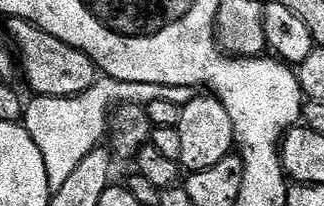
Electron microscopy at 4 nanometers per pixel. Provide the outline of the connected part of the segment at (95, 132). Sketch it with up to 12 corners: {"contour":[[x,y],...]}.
{"contour":[[103,75],[84,94],[35,95],[24,126],[57,190],[103,143],[112,106],[195,89]]}

